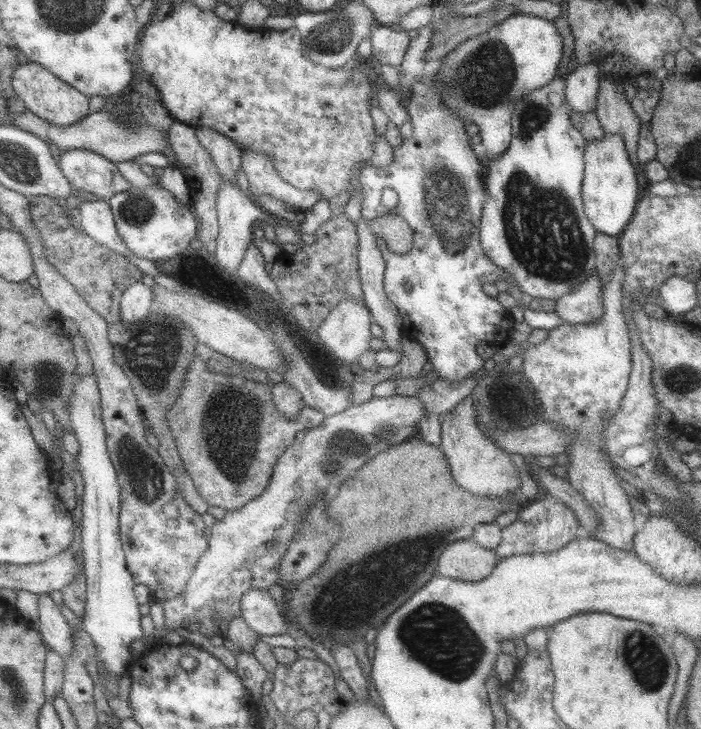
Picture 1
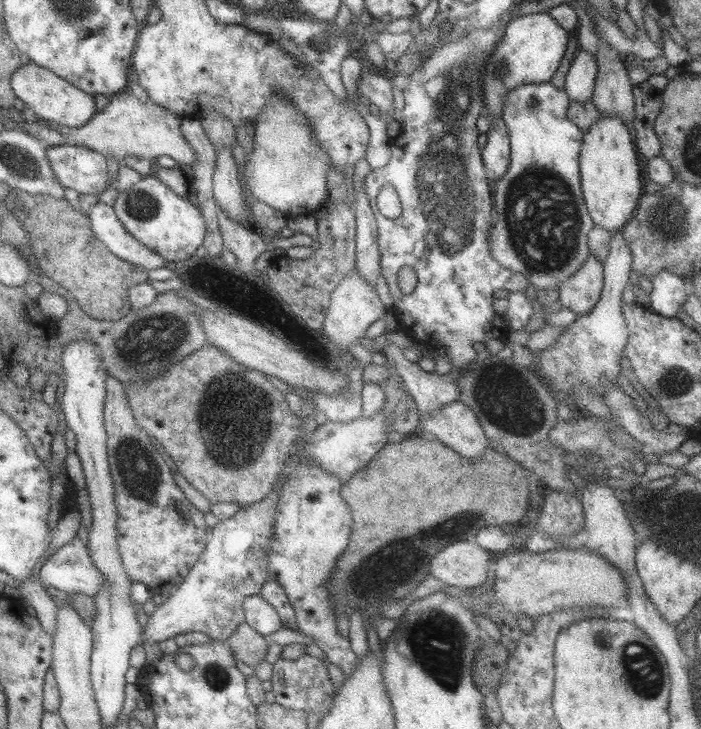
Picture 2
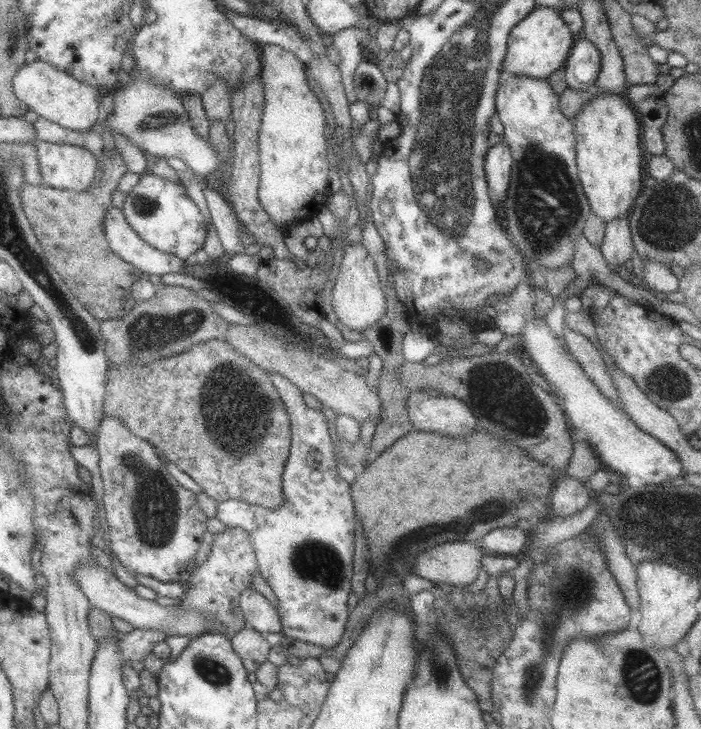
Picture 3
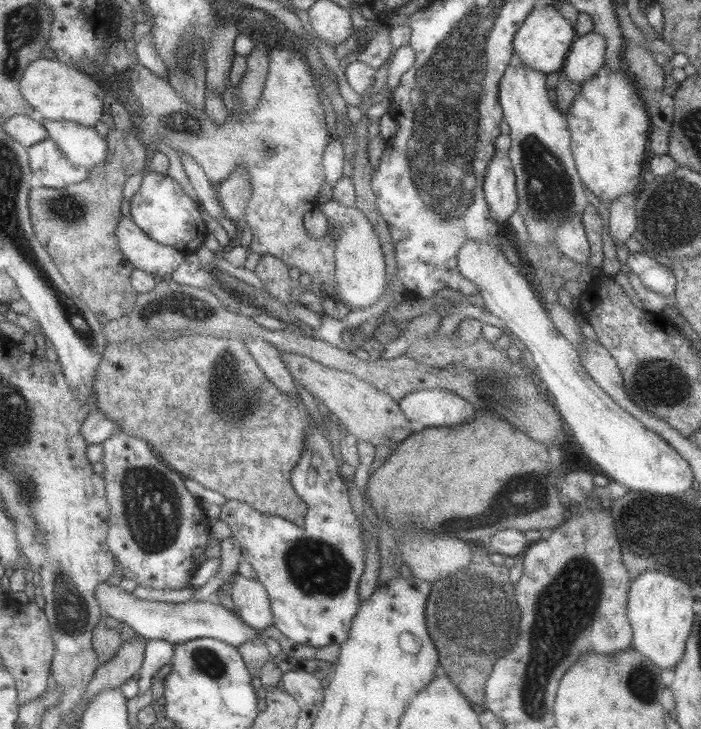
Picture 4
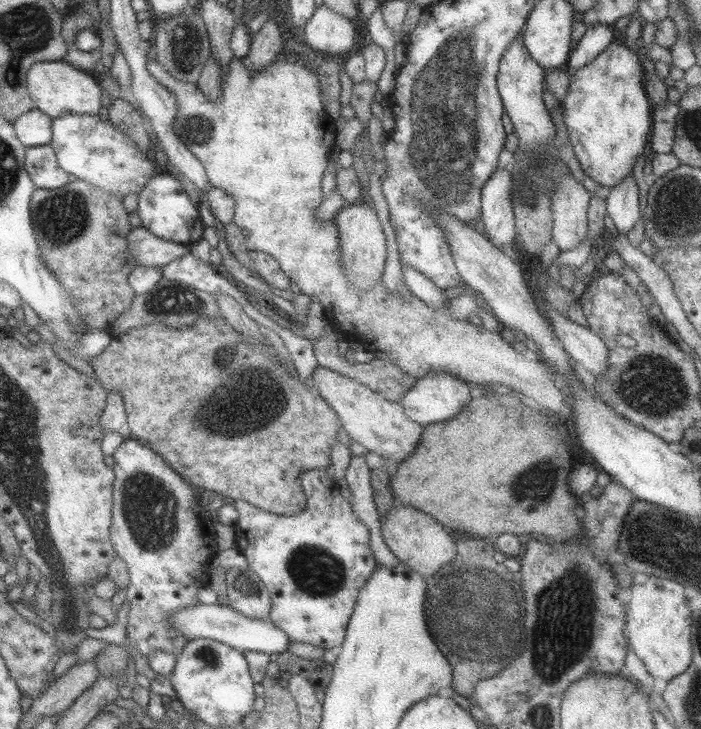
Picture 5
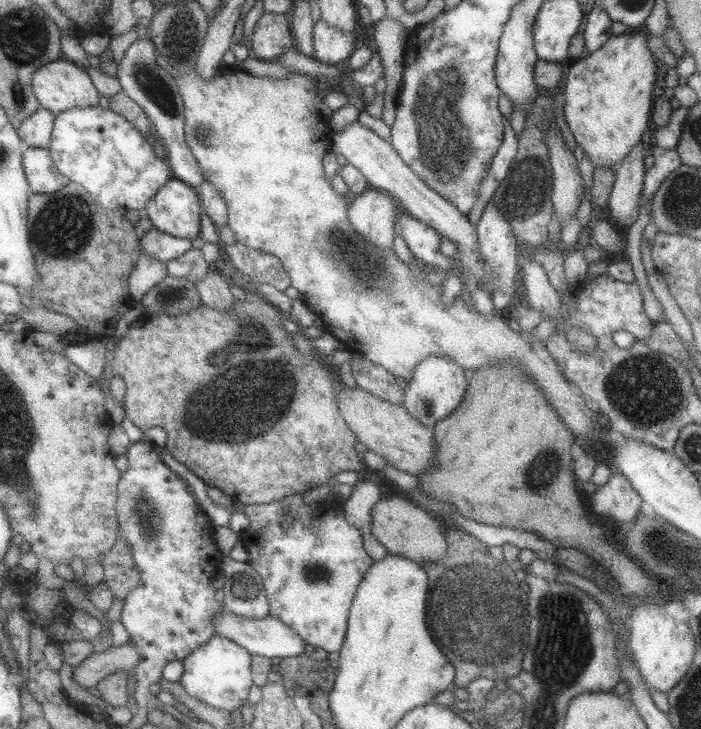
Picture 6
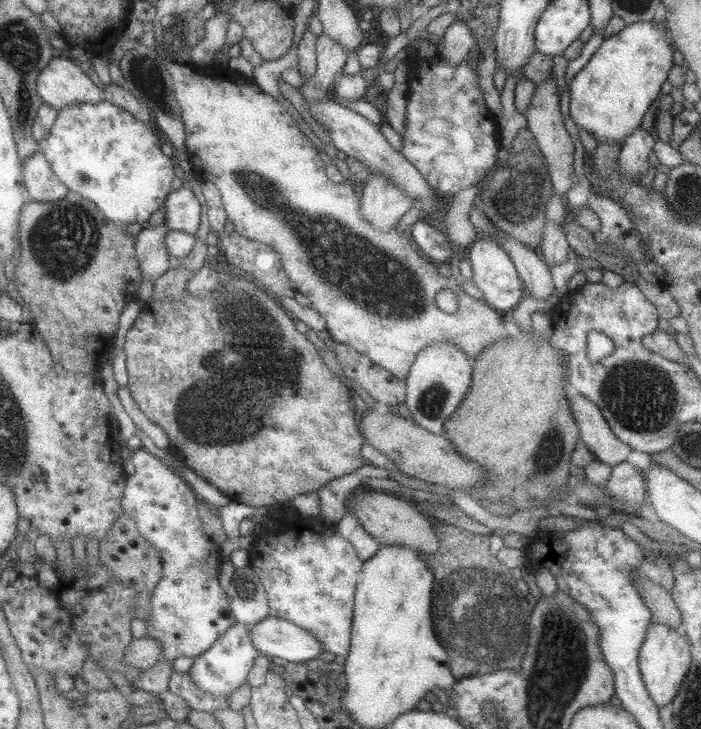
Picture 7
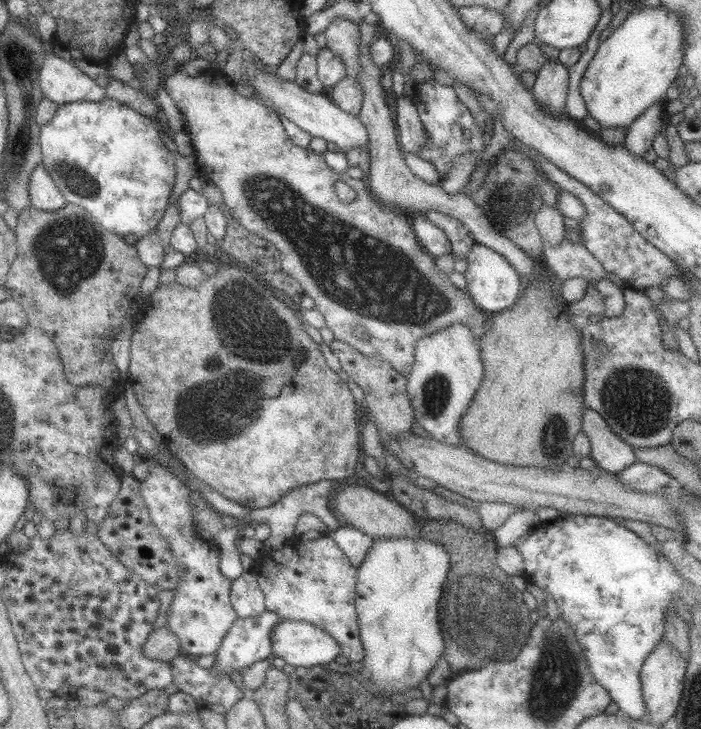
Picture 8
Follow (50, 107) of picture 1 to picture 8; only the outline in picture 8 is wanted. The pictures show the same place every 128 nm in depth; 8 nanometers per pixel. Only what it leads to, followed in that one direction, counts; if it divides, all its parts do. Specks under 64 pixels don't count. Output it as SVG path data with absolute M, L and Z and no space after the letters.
M44 54L37 74L42 96L57 106L77 101L97 103L105 98L104 89L94 80L55 54Z

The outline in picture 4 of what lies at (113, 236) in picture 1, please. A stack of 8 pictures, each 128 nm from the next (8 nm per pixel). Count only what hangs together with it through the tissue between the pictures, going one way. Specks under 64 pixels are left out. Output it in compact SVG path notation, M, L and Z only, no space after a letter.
M127 216L119 218L114 237L117 239L119 250L134 269L148 272L158 278L171 274L184 262L185 253L151 240Z

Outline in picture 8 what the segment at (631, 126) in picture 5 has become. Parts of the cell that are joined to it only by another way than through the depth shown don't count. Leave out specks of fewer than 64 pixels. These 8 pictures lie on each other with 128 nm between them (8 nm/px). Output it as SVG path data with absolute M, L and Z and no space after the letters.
M662 4L628 14L623 23L617 26L605 40L598 43L593 57L581 76L579 95L587 109L587 116L597 121L601 128L623 127L626 130L645 109L665 100L667 88L679 75L677 68L681 66L684 54L682 38L681 20Z

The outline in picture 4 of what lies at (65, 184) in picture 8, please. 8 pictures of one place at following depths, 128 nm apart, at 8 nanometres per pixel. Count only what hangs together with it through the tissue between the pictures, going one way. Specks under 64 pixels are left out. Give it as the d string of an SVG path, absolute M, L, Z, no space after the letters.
M39 118L39 124L45 127L49 140L57 144L65 160L91 170L105 163L107 143L99 137L94 127L83 127L70 121L51 121Z

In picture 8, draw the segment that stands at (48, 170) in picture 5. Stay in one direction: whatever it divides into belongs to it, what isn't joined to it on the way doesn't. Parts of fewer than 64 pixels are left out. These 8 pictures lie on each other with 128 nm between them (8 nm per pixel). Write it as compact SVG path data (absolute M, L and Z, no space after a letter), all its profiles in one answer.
M39 163L31 170L28 180L28 197L32 208L45 212L53 212L65 206L66 200L55 186L53 179Z

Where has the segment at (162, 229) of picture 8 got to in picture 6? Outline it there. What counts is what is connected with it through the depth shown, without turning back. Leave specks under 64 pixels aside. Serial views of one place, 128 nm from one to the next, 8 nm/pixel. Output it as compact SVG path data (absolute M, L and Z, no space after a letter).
M141 252L127 277L129 294L139 302L143 294L161 282L165 276L167 276L166 263Z

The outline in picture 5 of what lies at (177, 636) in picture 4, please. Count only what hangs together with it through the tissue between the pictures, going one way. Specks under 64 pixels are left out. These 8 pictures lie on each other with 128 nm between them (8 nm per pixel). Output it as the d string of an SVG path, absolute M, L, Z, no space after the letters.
M197 604L177 609L169 618L169 625L177 629L185 639L205 638L226 644L239 652L257 651L265 654L283 652L289 639L270 620L252 620L236 610L219 604Z

